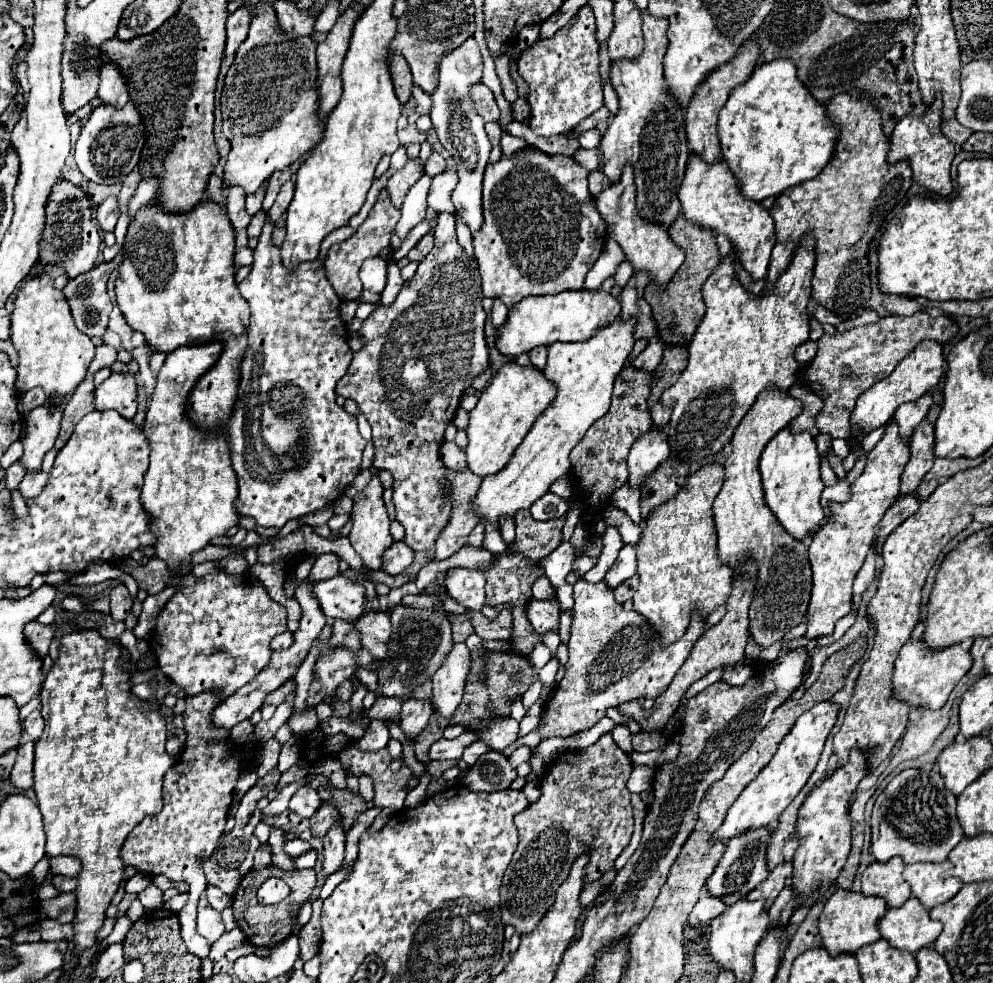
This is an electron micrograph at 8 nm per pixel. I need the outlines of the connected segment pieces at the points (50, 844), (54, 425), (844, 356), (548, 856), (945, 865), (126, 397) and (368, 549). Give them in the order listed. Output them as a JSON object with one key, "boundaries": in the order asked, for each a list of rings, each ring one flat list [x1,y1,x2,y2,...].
{"boundaries":[[[70,628,60,640,60,656,52,664,40,694,42,718,46,720,46,728,36,740,34,792,44,820,46,854,76,856,82,860,82,872,76,876,76,952,82,952,96,944,96,934,104,922,104,912,122,882,122,844,138,822,162,810,162,778,166,770,174,766,174,758,164,750,164,716,158,710,150,708,148,702,142,702,132,694,132,684,128,682,130,672,130,662,122,662,122,646,102,638,98,630]],[[50,404,34,408,26,416,26,430,24,430,24,456,20,462,26,470,38,472,42,466,42,458,48,450,54,448,54,442,60,432,60,420,62,420,62,408]],[[916,312,912,316,886,316,874,324,858,326,848,332,824,334,818,340,818,354,804,372,808,384,822,384,826,396,824,408,816,418,820,432,830,434,832,438,848,440,852,436,850,416,856,406,856,400,862,392,874,386,878,380,894,372,900,360,908,356,920,342,934,340,938,344,950,342,958,334,958,326,950,316,930,316,928,312]],[[604,734,594,746,582,750,582,752,572,752,566,750,558,754,554,764,548,766,548,774,540,782,542,796,536,804,530,804,528,810,520,812,514,822,518,826,520,842,514,852,514,858,508,866,508,872,504,874,504,882,500,888,500,910,502,910,502,920,504,924,512,924,516,932,526,934,532,932,540,918,546,914,546,910,554,902,554,886,552,882,564,882,572,862,576,856,588,852,590,862,586,866,588,876,586,884,598,880,602,872,610,870,614,866,614,860,620,856,620,852,630,844,632,836,632,806,630,806,630,792,626,788,626,782,632,772,632,762,626,752,622,752,610,734]],[[946,860,942,864,934,862,920,862,908,864,904,868,904,880,912,888,912,896,918,898,924,908,932,910,948,900,952,900,964,882,952,874,952,864]],[[112,372,108,380,104,380,96,388,96,410,118,410,124,418,134,418,136,408,138,408,138,392,136,392,136,378,134,374,122,374,122,372]],[[372,468,374,476,368,482,368,486,354,498,354,508,352,508,352,530,348,534,352,548,362,556,366,568,370,570,378,570,382,566,382,554,388,546,392,546,392,536,390,536,390,518,382,500,382,484,380,478,376,476,376,468]]]}

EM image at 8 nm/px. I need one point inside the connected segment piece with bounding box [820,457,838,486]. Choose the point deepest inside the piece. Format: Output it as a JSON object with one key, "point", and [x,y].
{"point":[828,477]}

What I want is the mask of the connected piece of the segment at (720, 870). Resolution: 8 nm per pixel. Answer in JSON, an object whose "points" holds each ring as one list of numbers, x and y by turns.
{"points":[[756,828,752,832,744,832,744,836,736,836,736,840,728,840,724,858,716,866,714,874,706,882,706,890,724,900,726,906,734,904,736,900,744,898,748,892,752,892,760,882,768,876,768,866,764,864,764,848,768,848,768,832,772,828]]}

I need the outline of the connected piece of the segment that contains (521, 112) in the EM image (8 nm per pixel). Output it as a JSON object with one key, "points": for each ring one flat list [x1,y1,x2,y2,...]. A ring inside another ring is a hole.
{"points":[[518,98,512,106,514,106,516,120,522,122,522,124,528,124,528,116,530,116,530,112,528,112,528,104,526,104,526,100,524,100,524,98]]}

